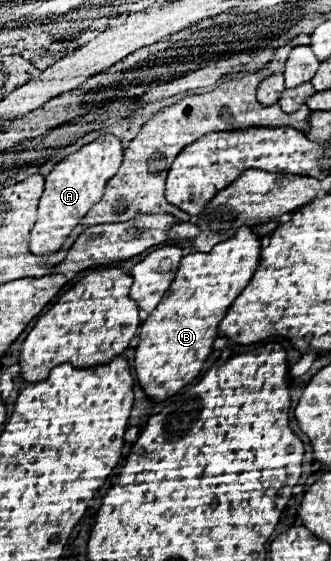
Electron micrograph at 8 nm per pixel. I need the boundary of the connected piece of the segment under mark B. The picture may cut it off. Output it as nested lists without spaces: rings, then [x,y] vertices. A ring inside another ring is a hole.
[[[244,225],[230,239],[216,243],[210,253],[194,251],[182,257],[168,293],[140,325],[134,369],[150,399],[166,401],[198,377],[212,351],[214,339],[218,337],[218,323],[252,279],[260,251],[260,239],[248,225]]]

